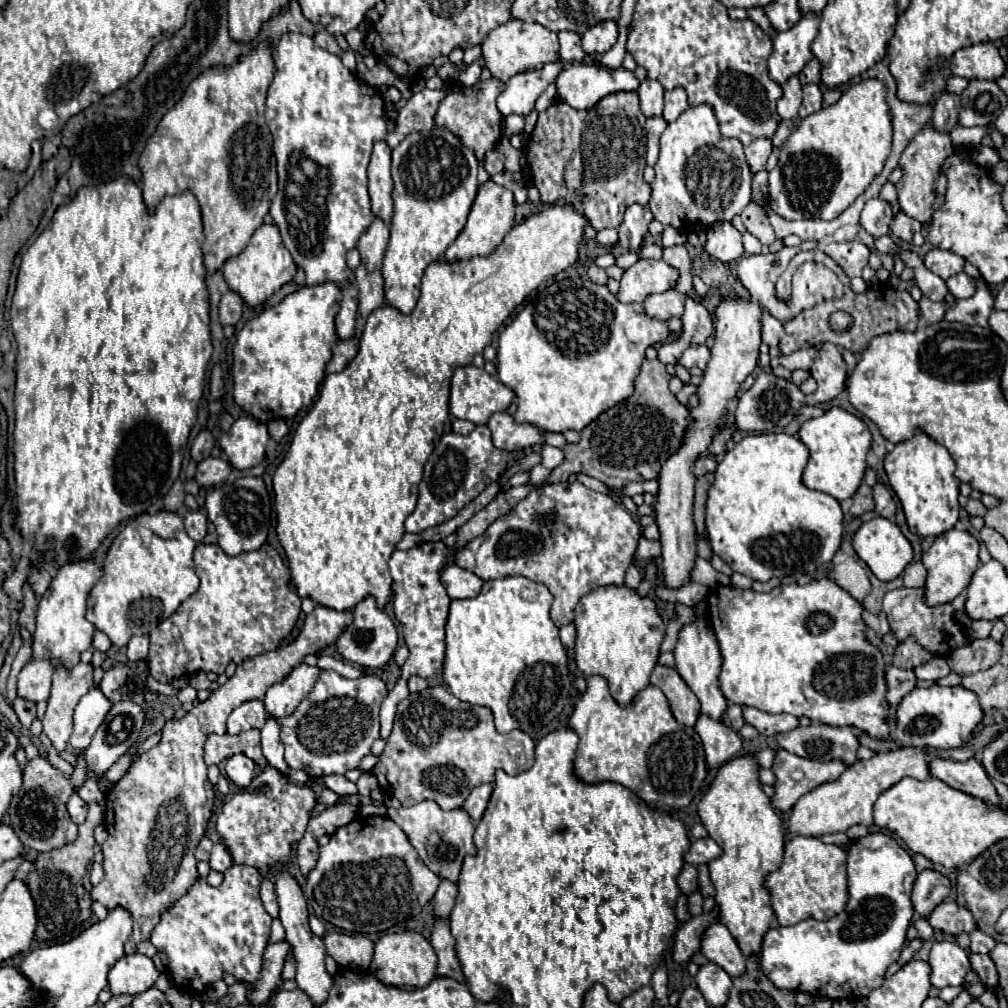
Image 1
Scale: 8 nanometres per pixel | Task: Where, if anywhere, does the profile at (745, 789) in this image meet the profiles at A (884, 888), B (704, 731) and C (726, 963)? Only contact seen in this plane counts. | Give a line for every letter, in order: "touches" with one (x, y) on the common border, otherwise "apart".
A: touches (761, 938)
B: touches (725, 761)
C: touches (734, 939)

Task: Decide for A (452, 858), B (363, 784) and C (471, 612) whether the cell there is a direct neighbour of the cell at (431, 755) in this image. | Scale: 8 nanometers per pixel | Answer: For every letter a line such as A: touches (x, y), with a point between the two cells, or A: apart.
A: touches (434, 801)
B: touches (376, 778)
C: touches (492, 713)

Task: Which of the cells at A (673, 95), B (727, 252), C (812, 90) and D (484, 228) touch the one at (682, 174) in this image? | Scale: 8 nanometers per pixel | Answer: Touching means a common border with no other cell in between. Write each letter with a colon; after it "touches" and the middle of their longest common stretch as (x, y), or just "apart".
A: touches (679, 115)
B: touches (717, 220)
C: apart
D: apart

